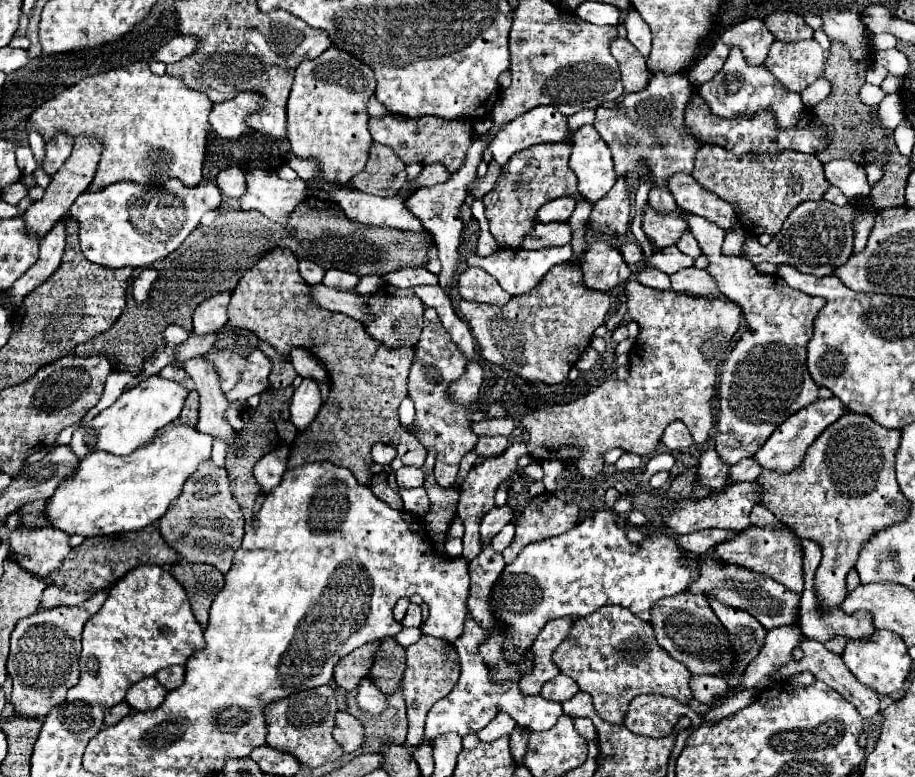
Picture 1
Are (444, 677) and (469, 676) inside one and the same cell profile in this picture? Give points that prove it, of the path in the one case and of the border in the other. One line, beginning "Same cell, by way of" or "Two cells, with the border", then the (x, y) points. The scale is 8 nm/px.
Two cells, with the border (425, 742), (427, 714), (434, 703), (441, 701), (448, 693), (452, 692), (460, 678), (460, 662), (453, 643)

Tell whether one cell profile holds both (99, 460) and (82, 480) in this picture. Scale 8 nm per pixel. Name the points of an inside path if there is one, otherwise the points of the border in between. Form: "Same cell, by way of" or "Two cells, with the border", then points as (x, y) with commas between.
Same cell, by way of (90, 469)

